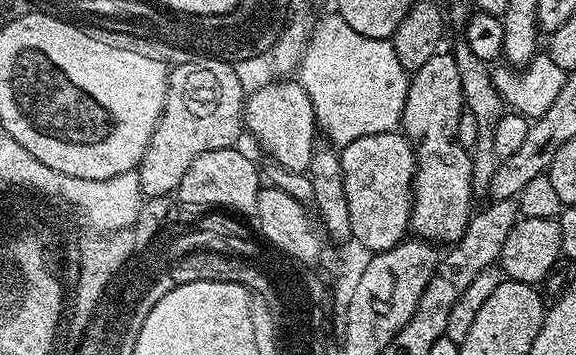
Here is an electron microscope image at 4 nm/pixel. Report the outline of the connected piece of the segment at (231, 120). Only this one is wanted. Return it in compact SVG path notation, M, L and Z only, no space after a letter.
M217 61L172 66L161 118L151 135L151 143L147 143L147 151L143 151L143 159L136 168L142 194L146 198L176 194L179 183L183 183L183 175L187 175L187 167L191 167L191 163L203 155L203 151L234 148L242 140L237 133L237 117L241 117L241 89L237 89L237 77L233 77L229 69L224 69Z

